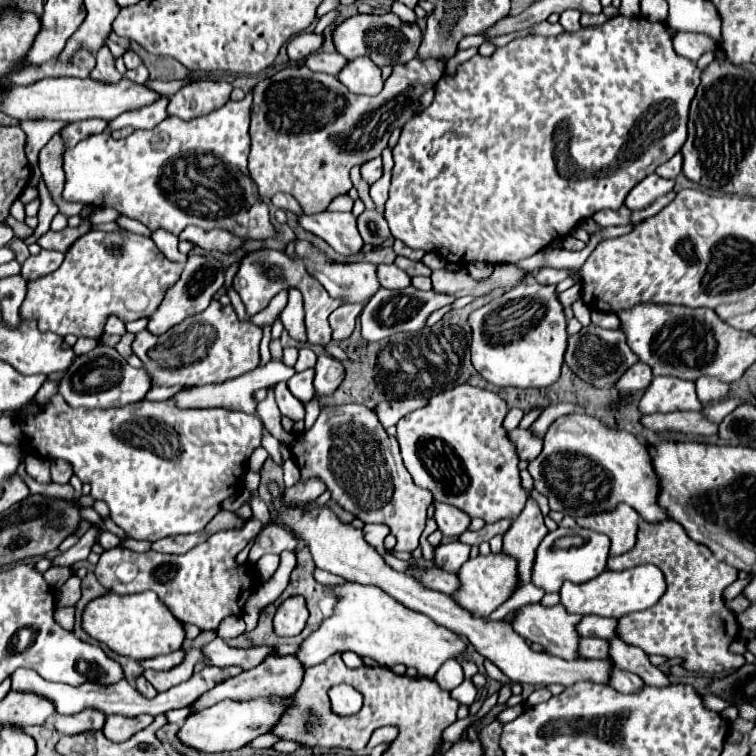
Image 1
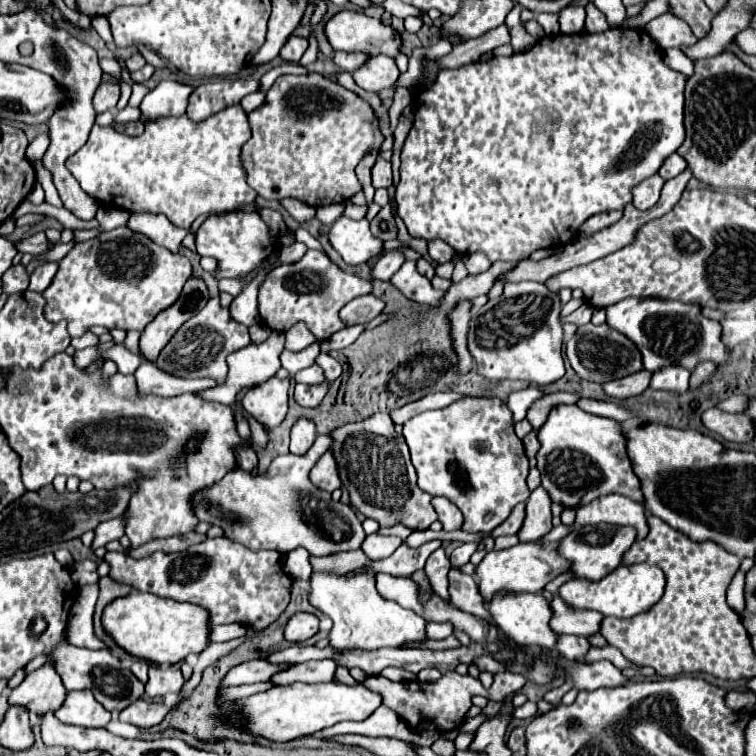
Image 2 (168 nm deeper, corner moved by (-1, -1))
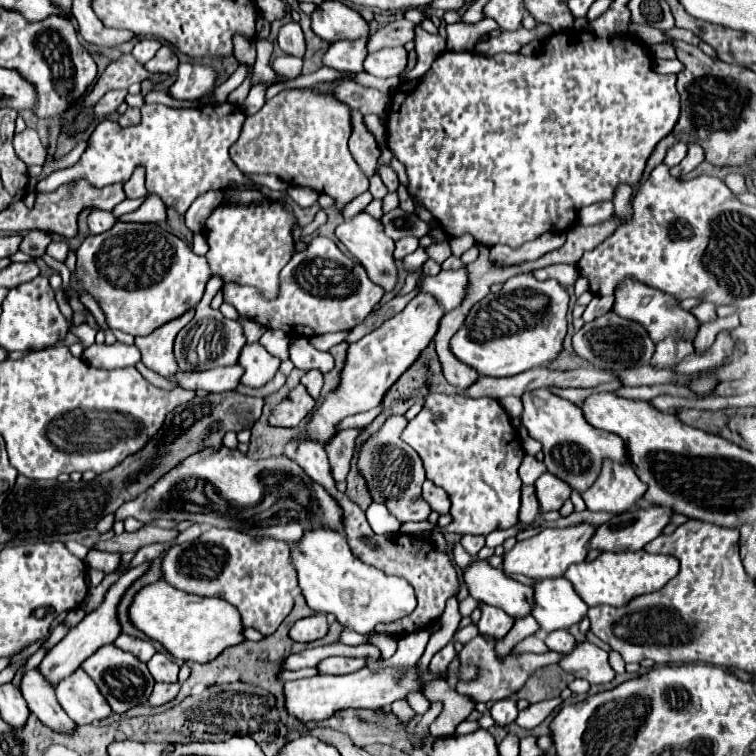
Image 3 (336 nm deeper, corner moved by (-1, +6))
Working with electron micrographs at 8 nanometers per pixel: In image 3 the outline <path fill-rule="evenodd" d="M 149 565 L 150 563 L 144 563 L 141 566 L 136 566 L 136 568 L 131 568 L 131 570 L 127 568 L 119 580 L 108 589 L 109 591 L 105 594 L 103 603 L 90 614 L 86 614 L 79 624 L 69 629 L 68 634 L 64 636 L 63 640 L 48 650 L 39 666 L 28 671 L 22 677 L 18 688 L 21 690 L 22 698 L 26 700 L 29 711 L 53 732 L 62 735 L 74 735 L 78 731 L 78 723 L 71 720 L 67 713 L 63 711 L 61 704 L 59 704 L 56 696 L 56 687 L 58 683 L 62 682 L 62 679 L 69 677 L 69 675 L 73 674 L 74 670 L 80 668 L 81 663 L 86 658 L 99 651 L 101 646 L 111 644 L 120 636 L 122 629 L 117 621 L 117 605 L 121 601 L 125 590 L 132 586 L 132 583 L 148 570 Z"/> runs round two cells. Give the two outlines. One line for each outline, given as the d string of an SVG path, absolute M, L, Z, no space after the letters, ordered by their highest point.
M144 563L141 566L136 566L136 568L131 568L131 570L127 568L119 580L108 589L109 591L105 594L103 603L90 614L86 614L79 624L68 630L68 634L64 636L61 642L55 644L55 646L52 646L52 648L48 650L36 669L40 671L40 674L44 675L44 678L48 679L54 687L57 687L58 683L62 682L62 679L73 674L74 670L80 668L81 663L83 663L86 658L93 655L94 652L99 651L101 646L111 644L120 636L122 629L117 621L117 605L121 601L125 590L127 590L129 586L132 586L132 583L148 570L149 565L150 563Z
M33 669L24 674L18 688L22 698L25 698L29 711L32 712L44 726L62 735L74 735L78 731L78 723L71 720L63 711L56 696L56 687Z

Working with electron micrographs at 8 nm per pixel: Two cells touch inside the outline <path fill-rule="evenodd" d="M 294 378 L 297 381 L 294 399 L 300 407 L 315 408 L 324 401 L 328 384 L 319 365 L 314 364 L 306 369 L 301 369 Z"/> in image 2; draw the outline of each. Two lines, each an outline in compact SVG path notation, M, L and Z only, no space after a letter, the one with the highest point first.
M314 364L306 369L301 369L294 376L296 383L304 385L321 385L326 384L326 377L319 365Z
M297 383L294 391L295 402L304 408L315 408L324 401L328 384L304 385Z

